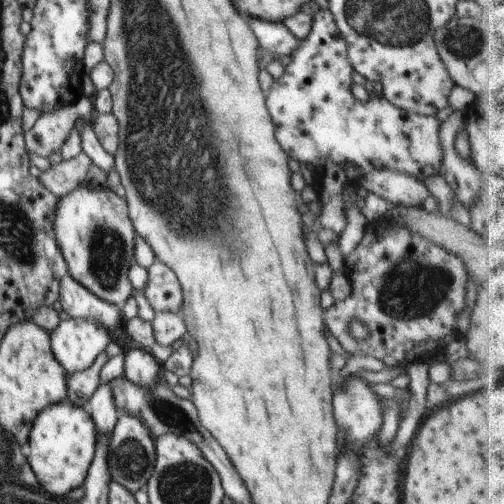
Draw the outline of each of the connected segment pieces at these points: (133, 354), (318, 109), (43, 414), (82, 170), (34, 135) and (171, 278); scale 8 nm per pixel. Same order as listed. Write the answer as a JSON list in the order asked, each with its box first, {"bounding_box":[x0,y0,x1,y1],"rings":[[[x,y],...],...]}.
[{"bounding_box":[125,349,162,387],"rings":[[[135,349],[125,356],[125,377],[139,387],[152,387],[162,374],[161,363],[149,350]]]},{"bounding_box":[266,10,443,246],"rings":[[[320,10],[313,16],[311,33],[300,40],[299,47],[291,54],[292,61],[285,68],[284,75],[273,82],[266,95],[266,104],[275,124],[275,135],[284,152],[302,163],[311,164],[317,176],[318,198],[322,198],[322,216],[314,222],[314,232],[320,234],[320,242],[326,246],[338,240],[345,227],[343,211],[343,188],[358,183],[360,178],[376,169],[402,171],[421,180],[440,175],[443,148],[440,127],[443,123],[432,115],[411,113],[390,104],[384,98],[361,101],[352,95],[353,66],[348,58],[347,42],[340,34],[338,25],[329,10]]]},{"bounding_box":[28,400,97,500],"rings":[[[68,400],[46,407],[35,418],[30,436],[28,463],[37,477],[41,490],[58,500],[85,483],[95,455],[97,433],[88,407],[82,408]]]},{"bounding_box":[38,151,90,197],"rings":[[[82,151],[71,160],[51,165],[50,169],[42,172],[38,178],[48,190],[63,197],[75,191],[84,182],[90,164],[90,158]]]},{"bounding_box":[23,105,80,158],"rings":[[[72,105],[42,113],[34,126],[23,134],[26,150],[36,156],[50,158],[50,154],[62,148],[78,118],[80,116],[72,110]]]},{"bounding_box":[144,260,183,314],"rings":[[[155,260],[147,271],[148,280],[144,292],[153,310],[156,313],[181,314],[183,292],[179,278],[174,271],[158,260]]]}]

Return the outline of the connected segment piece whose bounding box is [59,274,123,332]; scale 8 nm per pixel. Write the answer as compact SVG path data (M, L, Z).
M70 274L63 276L59 286L59 300L68 315L72 318L81 318L96 321L104 325L110 332L123 321L122 312L117 306L98 298L93 292L76 282Z

